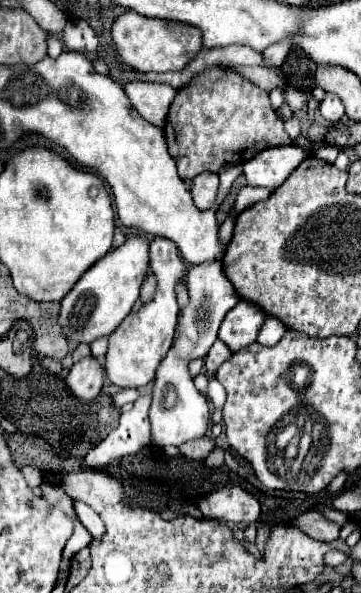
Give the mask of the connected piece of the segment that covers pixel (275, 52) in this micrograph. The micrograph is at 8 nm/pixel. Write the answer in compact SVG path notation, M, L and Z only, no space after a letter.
M278 41L274 45L268 45L262 53L264 53L264 59L270 63L270 65L276 65L280 67L288 55L288 51L292 49L294 41Z

